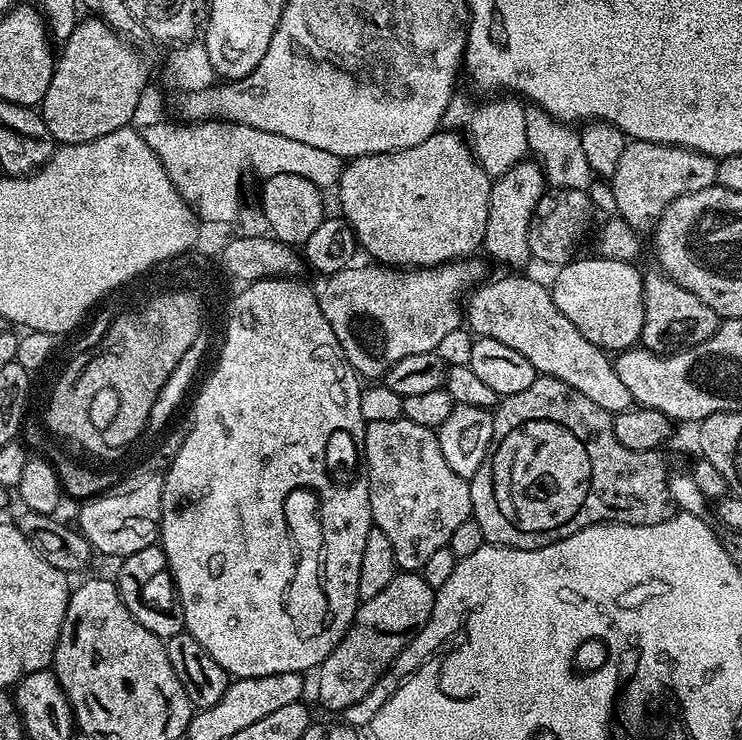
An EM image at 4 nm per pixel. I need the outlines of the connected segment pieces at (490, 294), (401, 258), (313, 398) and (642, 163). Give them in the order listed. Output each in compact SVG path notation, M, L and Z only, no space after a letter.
M528 274L504 275L508 276L481 283L467 297L467 327L477 337L494 338L518 350L518 354L522 354L522 358L526 358L539 375L553 376L560 382L566 382L566 386L574 386L578 394L586 394L586 398L590 398L590 402L598 402L602 410L615 414L633 407L630 390L626 390L622 378L618 378L609 353L594 346L594 342L590 342L590 338L586 338L582 330L578 330L578 326L574 326L562 310L558 310L558 306L554 306L549 285L524 276Z
M438 130L418 146L358 156L345 163L338 183L339 211L354 230L357 245L363 251L365 248L373 261L401 270L433 268L435 264L475 257L483 249L492 181L459 131Z
M271 278L268 282L249 283L232 300L232 313L228 316L228 329L224 332L224 345L220 348L220 357L216 360L216 369L208 376L208 381L200 388L200 393L194 396L194 430L190 432L188 443L184 445L184 451L180 452L179 459L176 460L176 468L171 474L164 477L164 486L161 494L161 520L158 543L164 549L168 559L168 568L172 571L172 580L176 583L176 593L182 606L184 615L184 631L189 632L222 666L222 670L227 672L229 677L241 680L242 678L262 678L270 674L290 674L299 672L308 674L308 671L319 669L320 664L338 646L338 642L346 634L346 630L351 626L352 619L356 617L356 610L361 603L358 582L360 581L360 571L362 570L362 553L366 551L366 534L370 534L373 528L372 515L370 514L370 494L368 493L367 479L360 478L353 488L332 488L322 496L323 504L323 527L324 527L324 550L323 567L332 569L334 562L338 560L338 570L330 570L336 578L348 576L352 580L350 584L350 608L338 610L336 616L336 634L334 630L326 630L328 636L322 638L312 638L304 640L302 634L298 632L292 614L290 612L280 612L280 606L286 604L282 602L284 592L290 589L291 579L294 578L296 568L296 558L293 549L293 540L288 532L286 518L283 514L283 503L286 496L295 488L308 488L321 490L328 488L334 483L333 477L325 467L324 451L329 442L330 434L334 430L347 429L351 437L356 441L363 441L365 421L362 418L362 398L360 389L362 387L361 377L352 369L338 338L334 338L334 330L330 330L330 322L326 322L326 314L322 314L320 309L320 297L315 291L311 292L300 278Z
M629 139L622 150L622 158L618 158L618 167L610 177L619 219L637 230L651 229L670 202L688 192L706 190L716 184L716 162L715 156L675 148L673 144Z

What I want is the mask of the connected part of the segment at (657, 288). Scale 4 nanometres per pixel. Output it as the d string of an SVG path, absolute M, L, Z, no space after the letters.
M645 271L644 277L644 321L639 343L650 352L667 354L679 352L681 348L693 348L695 344L706 342L716 332L722 322L698 294L690 294L678 282L674 282L662 271Z

